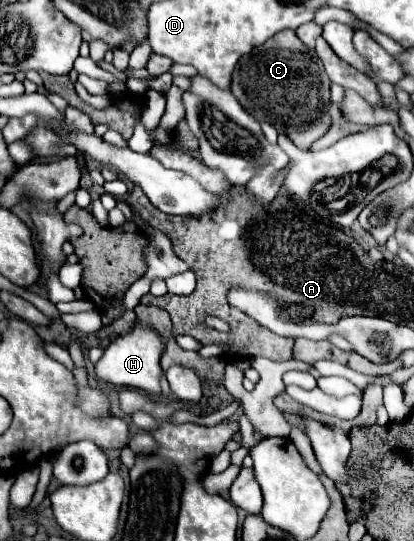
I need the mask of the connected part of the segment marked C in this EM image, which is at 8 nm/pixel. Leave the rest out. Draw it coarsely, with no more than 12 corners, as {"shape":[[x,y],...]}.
{"shape":[[293,29],[239,59],[231,91],[299,149],[329,127],[331,81]]}

